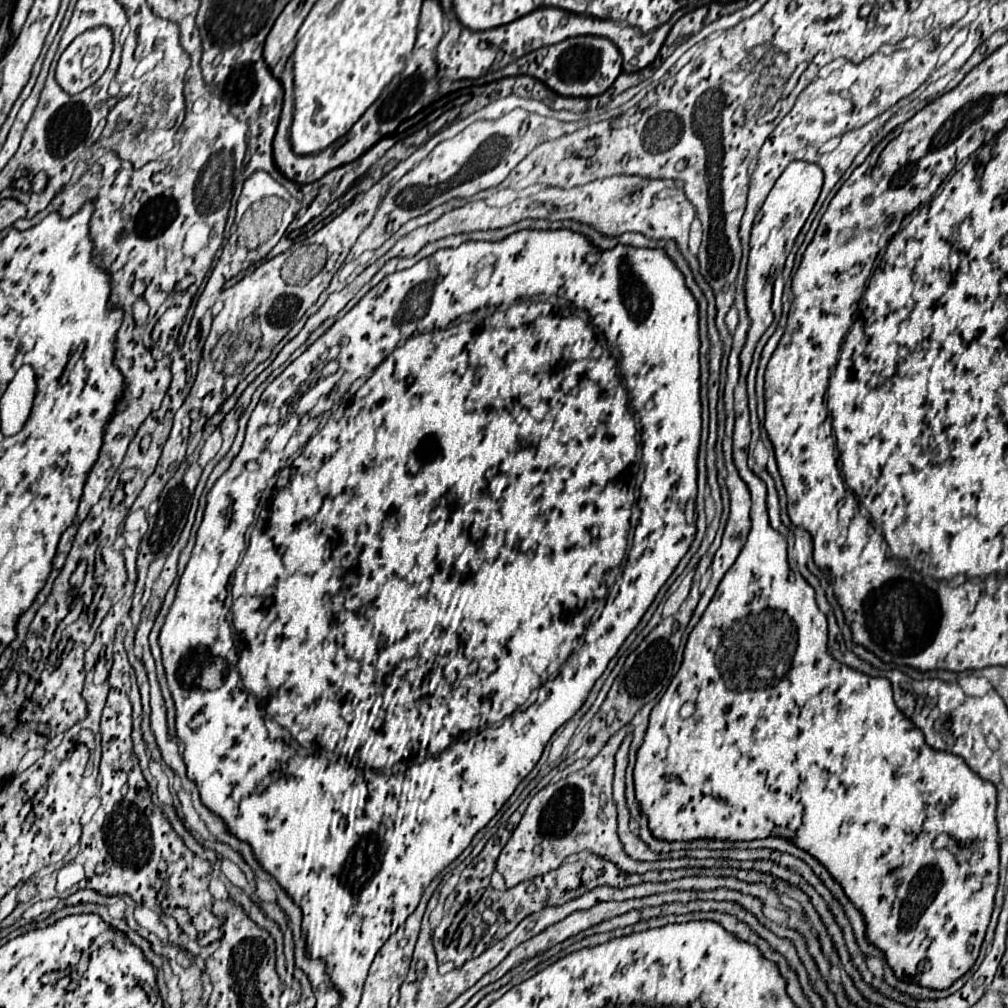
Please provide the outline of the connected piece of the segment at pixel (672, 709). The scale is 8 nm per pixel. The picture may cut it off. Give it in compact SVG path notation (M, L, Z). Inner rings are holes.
M792 161L784 169L784 173L778 177L776 185L772 187L768 199L764 201L762 209L758 211L758 215L754 219L745 283L745 299L746 307L748 307L748 317L750 317L750 329L748 329L748 337L746 337L742 353L740 353L740 385L734 391L734 413L736 413L734 465L738 467L738 473L742 475L742 479L746 481L746 485L750 487L750 493L752 493L752 511L750 511L752 529L750 529L748 541L746 541L744 549L740 551L734 567L730 567L730 571L724 575L724 579L720 581L720 585L716 589L714 599L710 601L708 609L704 611L702 619L698 621L698 627L694 627L694 631L690 633L686 649L684 649L684 661L682 661L680 671L672 679L672 683L666 689L666 693L662 695L660 703L652 709L650 725L648 725L642 747L638 749L636 767L634 767L636 799L642 807L642 813L648 817L648 825L650 825L652 835L658 837L658 839L666 839L666 841L734 839L736 841L736 839L764 839L768 835L778 835L778 837L790 839L800 849L808 851L820 863L824 863L826 869L830 871L830 875L844 887L848 899L862 911L862 915L866 915L870 943L874 943L876 947L880 947L886 953L886 959L888 959L890 967L894 969L894 973L900 979L906 979L910 983L918 983L922 987L946 989L976 963L982 941L984 941L984 935L986 935L986 929L988 929L988 923L990 923L990 915L992 915L992 909L994 909L994 895L996 895L996 887L998 887L998 869L1000 869L1000 843L998 843L998 827L996 827L996 787L990 781L984 781L978 775L974 775L974 771L970 771L970 767L966 767L962 757L928 747L926 741L924 741L922 731L918 731L898 711L898 707L892 699L892 687L890 687L888 679L870 677L866 673L860 673L860 671L856 671L848 665L838 663L836 659L832 659L826 653L826 639L828 639L826 615L816 605L814 589L804 581L804 577L800 573L790 569L788 557L786 557L788 555L786 553L786 549L788 549L786 537L782 537L778 531L774 531L768 523L766 483L760 477L756 477L746 465L748 445L750 445L750 415L748 415L746 387L742 387L742 385L746 383L746 375L748 375L748 369L750 369L754 347L756 347L758 339L762 337L762 333L772 323L770 301L772 301L772 285L774 285L776 273L782 271L784 261L786 261L791 247L793 247L797 236L801 232L802 225L806 223L806 219L808 219L808 215L810 215L810 211L812 211L812 207L814 207L814 203L820 195L822 179L824 179L822 169L816 163ZM692 693L694 693L696 711L692 713L690 719L680 719L680 715L678 715L680 707L684 703L692 701ZM952 797L956 797L956 801L944 813L944 803L950 801ZM940 833L950 835L950 843L946 847L936 849L934 841Z

